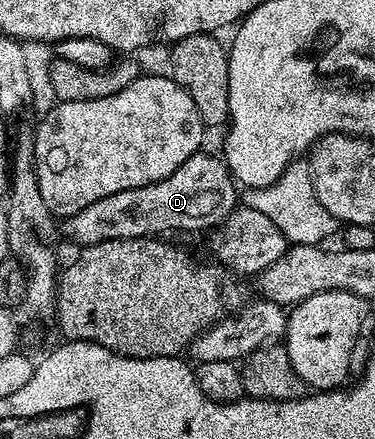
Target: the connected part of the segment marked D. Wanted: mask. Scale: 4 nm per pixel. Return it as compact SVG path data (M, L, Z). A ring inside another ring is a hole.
M206 151L189 155L173 175L161 179L157 183L149 183L145 187L133 187L125 191L117 191L117 195L105 195L103 201L89 203L72 217L66 218L61 225L62 236L68 237L75 247L101 243L109 239L137 239L138 237L154 237L163 235L166 229L204 229L210 231L219 226L234 209L237 208L237 182L227 169L227 163L222 156Z

